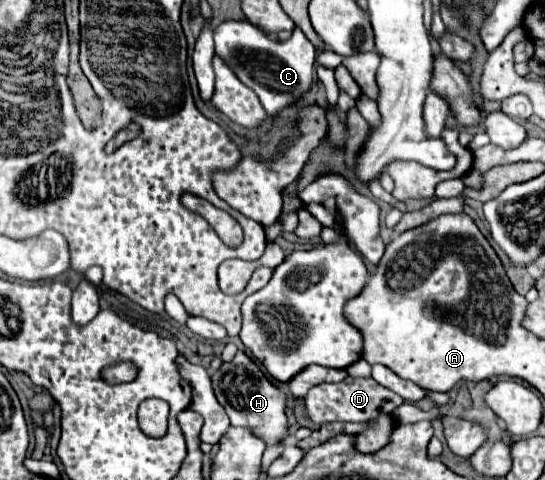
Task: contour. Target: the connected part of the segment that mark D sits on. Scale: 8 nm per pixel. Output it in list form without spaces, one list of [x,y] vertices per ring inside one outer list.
[[[346,376],[346,380],[338,384],[318,384],[310,388],[310,392],[304,398],[306,402],[306,414],[308,418],[322,426],[328,422],[364,422],[372,420],[380,414],[392,414],[398,406],[402,406],[406,400],[392,390],[380,386],[374,378],[352,378]]]

